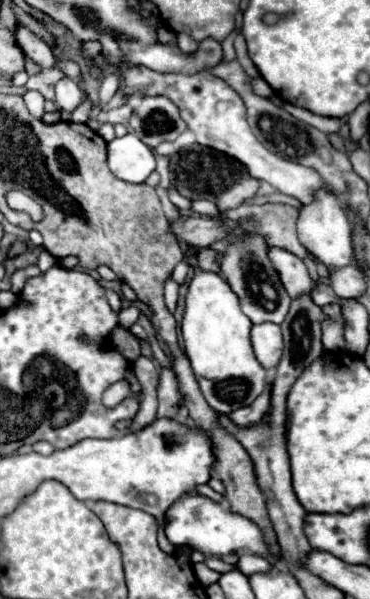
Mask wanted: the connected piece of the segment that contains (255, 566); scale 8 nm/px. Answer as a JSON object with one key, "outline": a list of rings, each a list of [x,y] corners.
{"outline":[[[241,554],[239,562],[235,564],[245,576],[261,572],[261,570],[269,570],[273,568],[273,562],[265,562],[265,558],[253,558],[253,554]]]}

